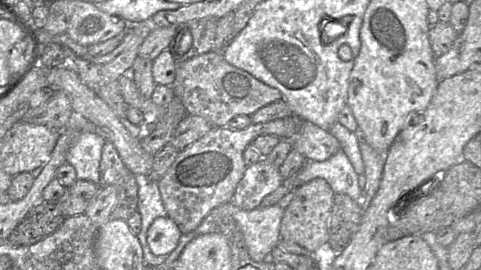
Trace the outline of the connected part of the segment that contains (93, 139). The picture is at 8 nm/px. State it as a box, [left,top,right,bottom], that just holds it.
[66,131,105,184]

